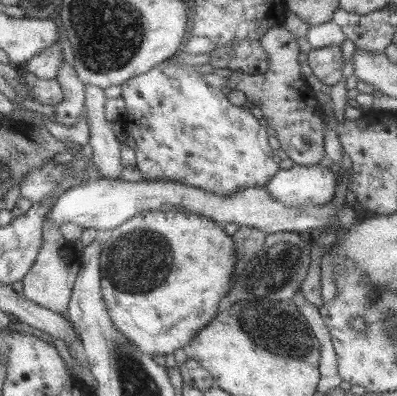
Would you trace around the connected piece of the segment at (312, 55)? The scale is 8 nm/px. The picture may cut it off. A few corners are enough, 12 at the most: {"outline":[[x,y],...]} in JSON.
{"outline":[[340,46],[307,52],[312,74],[329,87],[342,78]]}

